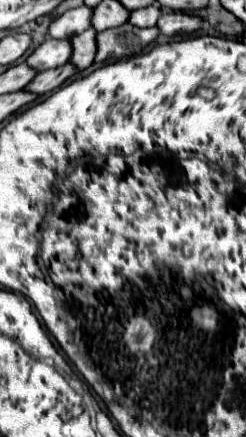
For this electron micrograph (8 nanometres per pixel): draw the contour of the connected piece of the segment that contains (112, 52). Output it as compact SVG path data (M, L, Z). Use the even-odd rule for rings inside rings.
M130 23L102 31L98 33L96 61L102 63L102 61L114 61L138 55L158 37L158 33L160 33L158 27L142 29L142 27L132 27Z

